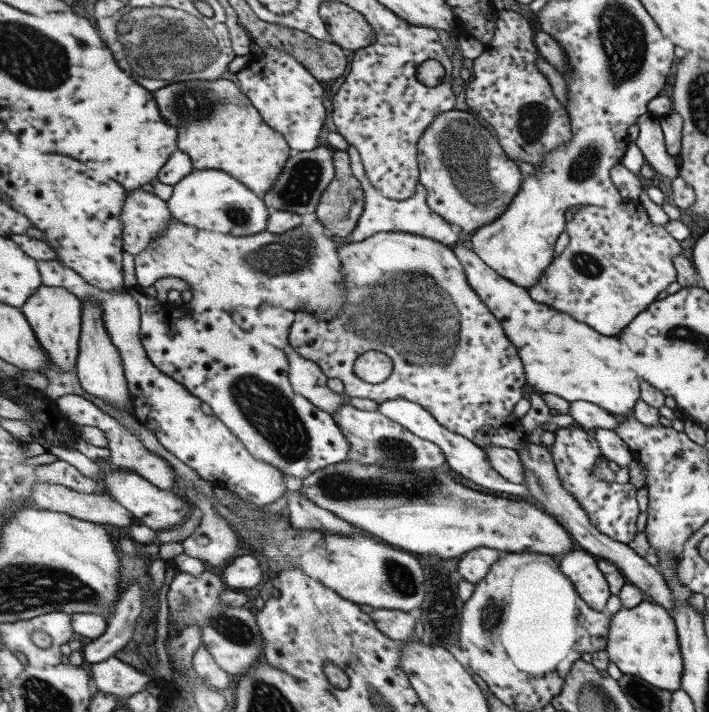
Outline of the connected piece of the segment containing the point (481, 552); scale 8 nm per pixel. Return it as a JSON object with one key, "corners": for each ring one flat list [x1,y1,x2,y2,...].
{"corners":[[491,548,472,550,460,559,459,573,463,575,463,579,473,584,483,582,502,554,502,551]]}

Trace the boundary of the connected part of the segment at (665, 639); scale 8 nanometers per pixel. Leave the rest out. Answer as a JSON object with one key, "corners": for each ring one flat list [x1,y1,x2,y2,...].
{"corners":[[645,599,634,608,622,608,611,614,605,652,623,674,633,674,661,690,680,688,683,670,676,628,668,610]]}

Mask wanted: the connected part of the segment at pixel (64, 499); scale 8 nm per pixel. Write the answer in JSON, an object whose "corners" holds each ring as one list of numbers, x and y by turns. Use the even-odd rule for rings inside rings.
{"corners":[[35,483,32,492,32,500,35,501,35,506,41,510,51,510,51,512,63,512,69,514,73,518,79,518,91,523,101,525,111,525,117,529,130,528,137,519,127,509,109,494,100,493,81,493,75,489,55,483]]}

